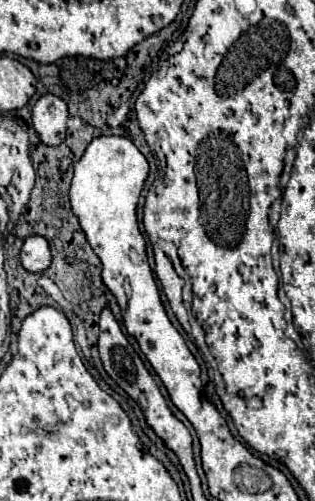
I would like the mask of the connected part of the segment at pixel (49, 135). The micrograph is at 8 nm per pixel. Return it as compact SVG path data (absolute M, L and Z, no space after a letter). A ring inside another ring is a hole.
M43 95L33 107L33 127L43 145L63 143L67 129L67 105L55 95Z

